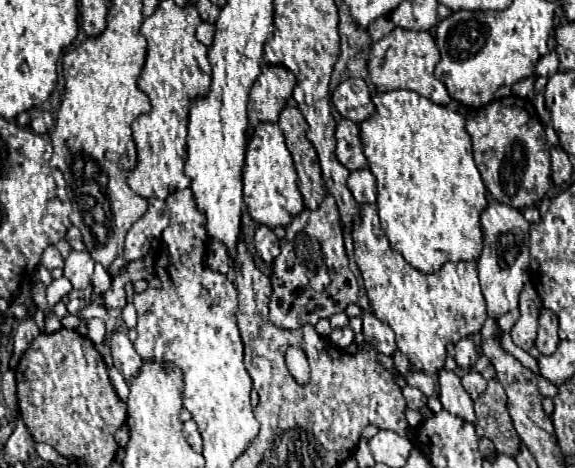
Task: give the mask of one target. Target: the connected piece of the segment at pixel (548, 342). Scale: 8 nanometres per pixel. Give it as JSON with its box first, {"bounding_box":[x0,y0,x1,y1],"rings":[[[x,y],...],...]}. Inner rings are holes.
{"bounding_box":[535,308,559,354],"rings":[[[541,308],[539,314],[539,332],[537,332],[537,340],[535,346],[539,348],[541,354],[553,354],[557,344],[559,344],[559,336],[557,336],[557,316],[555,312],[551,312],[549,308]]]}

